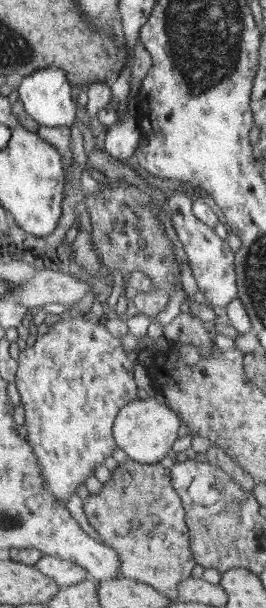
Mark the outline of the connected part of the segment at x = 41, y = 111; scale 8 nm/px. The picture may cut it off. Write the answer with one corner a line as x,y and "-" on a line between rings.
57,67
41,68
23,78
18,87
18,99
23,102
25,112
31,115
38,125
75,127
76,106
71,90
72,84
68,81
65,71

